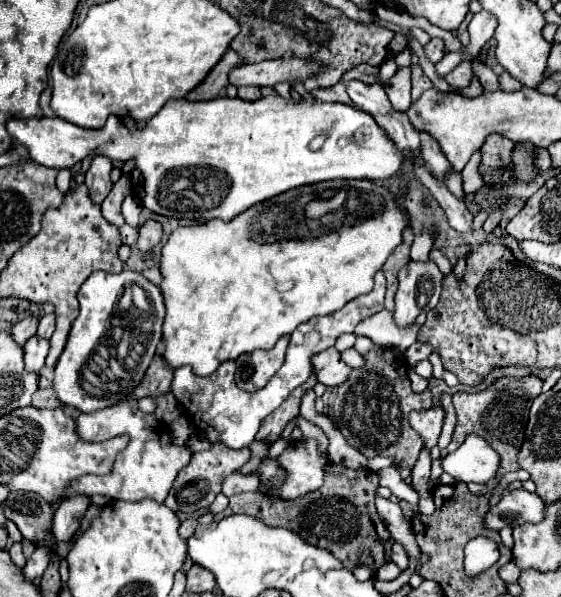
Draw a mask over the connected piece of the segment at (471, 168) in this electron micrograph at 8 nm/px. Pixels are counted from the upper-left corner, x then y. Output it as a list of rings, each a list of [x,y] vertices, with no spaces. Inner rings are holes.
[[[476,151],[461,172],[463,190],[466,196],[478,190],[483,185],[481,177],[477,173],[480,161],[481,152]]]

